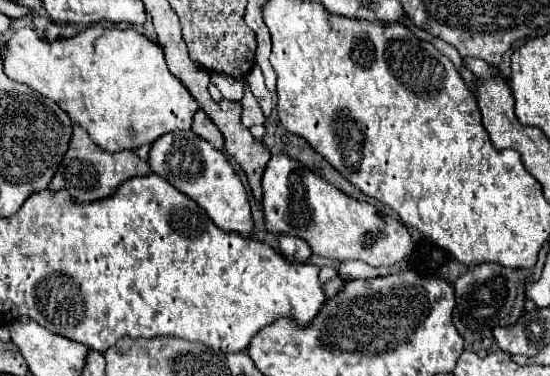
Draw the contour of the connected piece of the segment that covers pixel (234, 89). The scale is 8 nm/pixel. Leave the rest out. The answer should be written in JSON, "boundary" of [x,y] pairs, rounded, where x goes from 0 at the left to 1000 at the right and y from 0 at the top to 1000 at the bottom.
{"boundary":[[[384,197],[384,218],[402,239],[405,261],[438,271],[438,261],[442,261],[442,213],[427,213],[424,202],[409,202],[409,197]]]}

